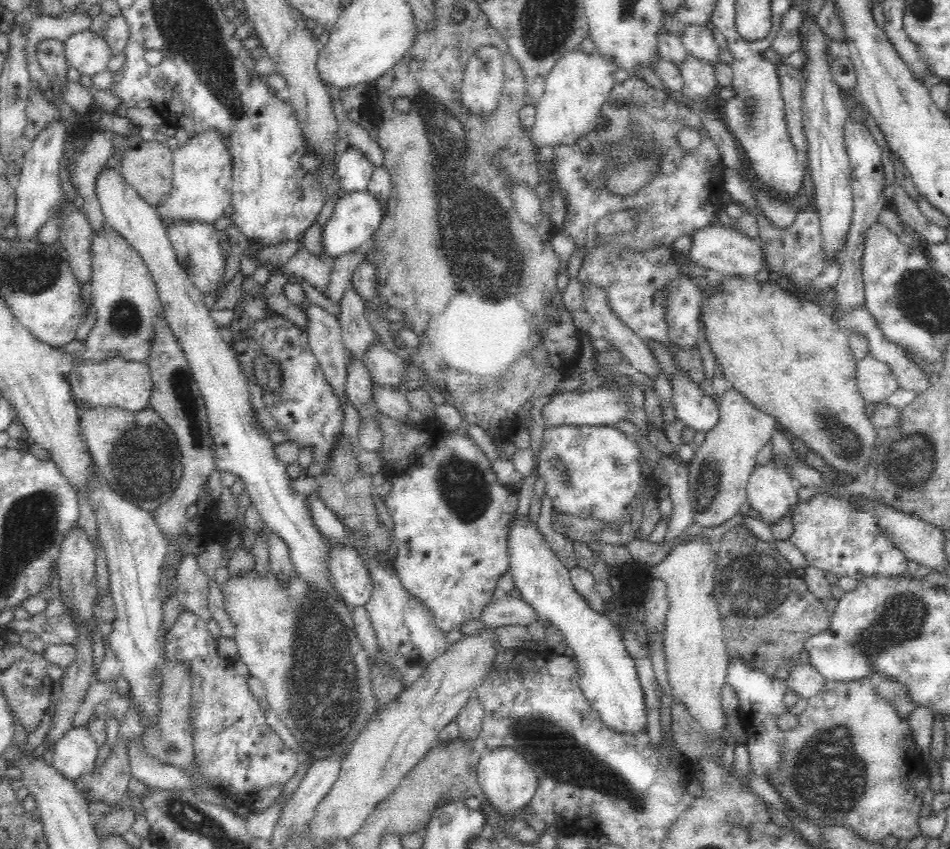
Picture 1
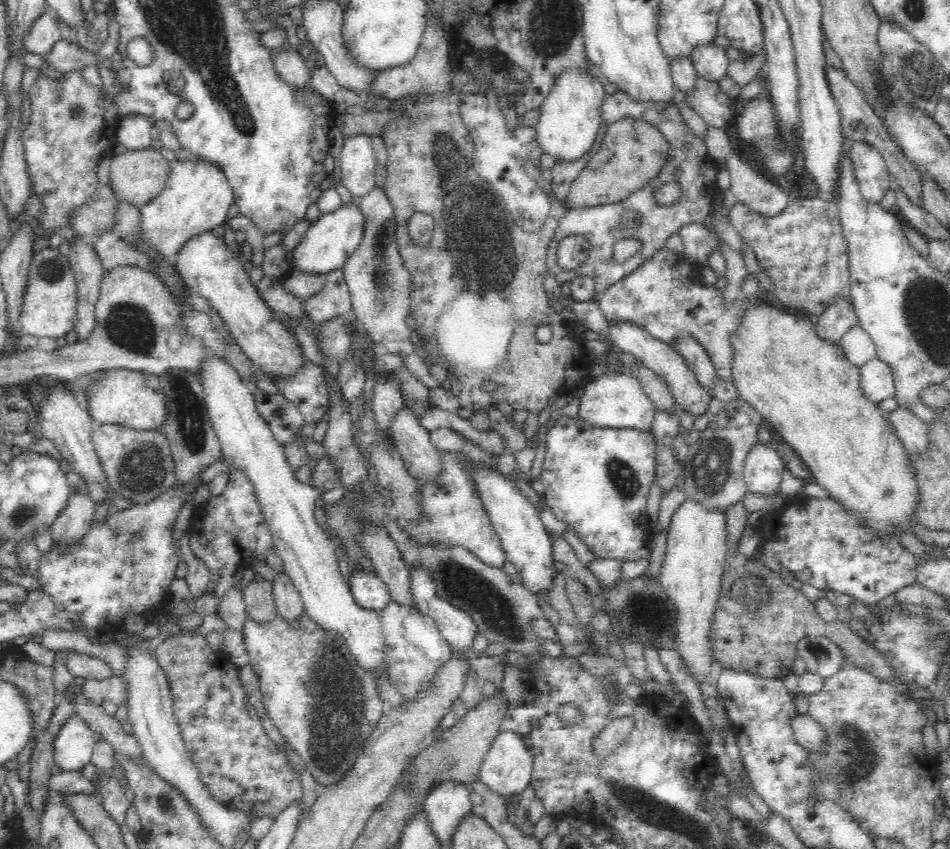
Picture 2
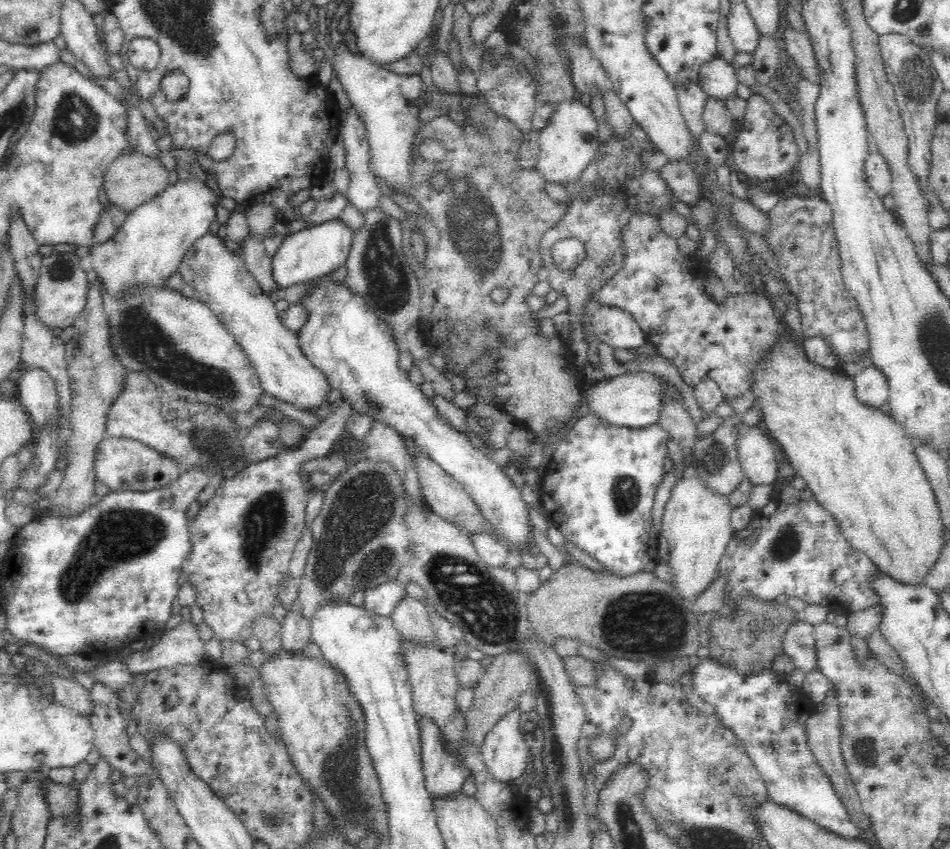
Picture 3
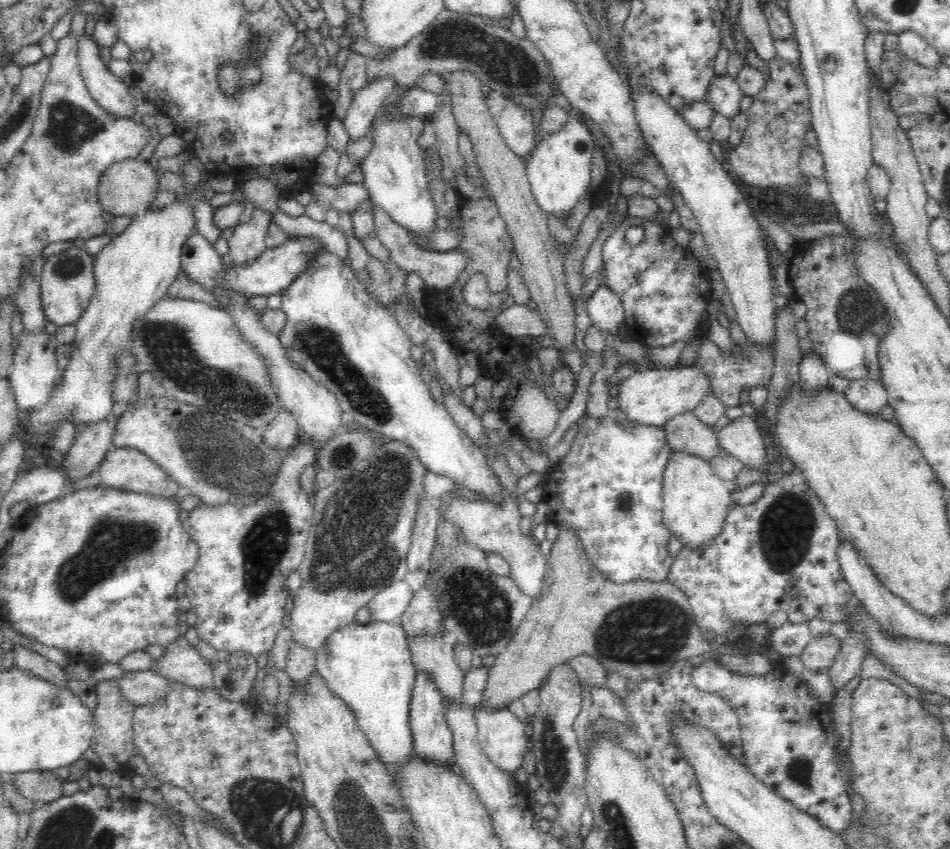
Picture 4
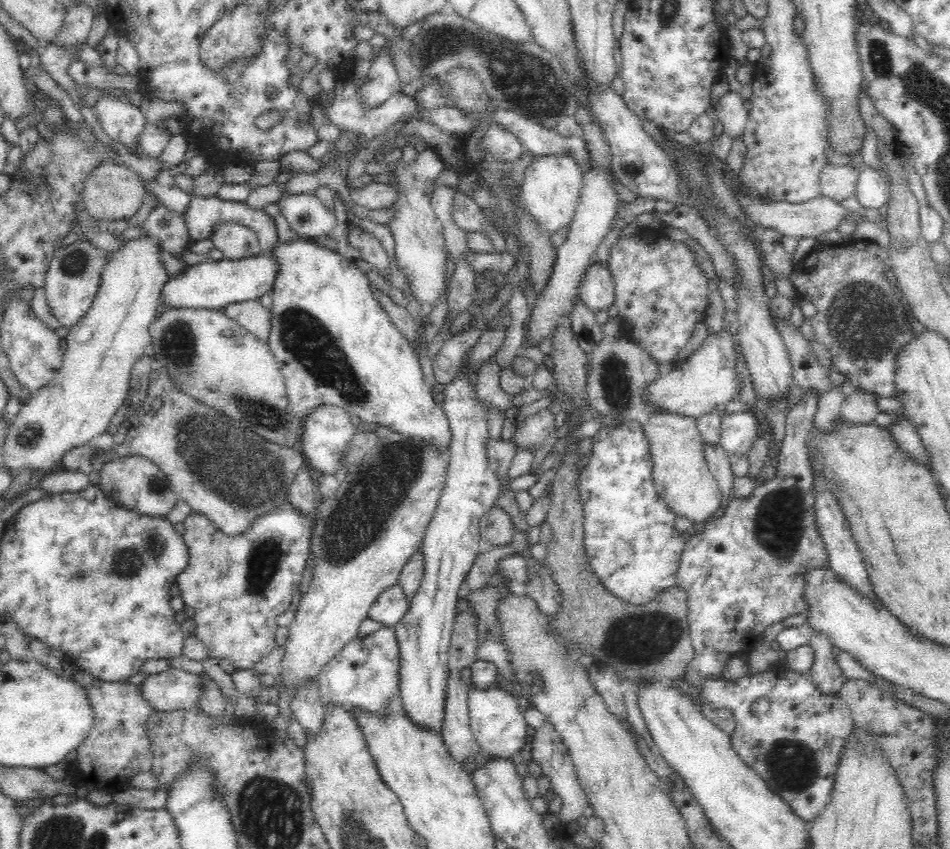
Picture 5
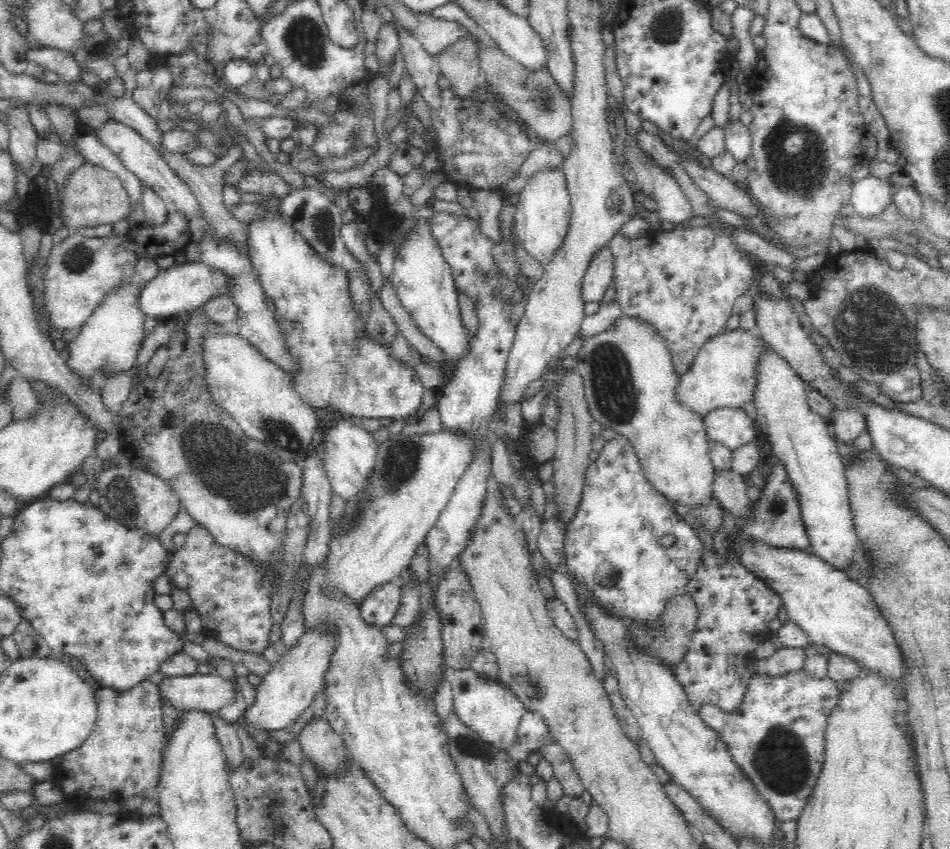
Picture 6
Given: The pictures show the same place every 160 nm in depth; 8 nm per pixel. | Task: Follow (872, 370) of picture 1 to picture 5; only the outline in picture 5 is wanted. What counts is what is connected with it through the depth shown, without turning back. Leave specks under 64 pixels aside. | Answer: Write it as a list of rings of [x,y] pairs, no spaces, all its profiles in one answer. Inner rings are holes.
[[[857,389],[852,396],[844,400],[839,415],[849,422],[873,423],[876,415],[881,412],[878,400],[875,393]]]

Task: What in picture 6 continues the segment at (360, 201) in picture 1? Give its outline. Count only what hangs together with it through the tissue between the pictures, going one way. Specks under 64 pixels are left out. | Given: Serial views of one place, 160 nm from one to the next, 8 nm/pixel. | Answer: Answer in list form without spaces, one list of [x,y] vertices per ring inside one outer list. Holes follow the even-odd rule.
[[[184,261],[168,269],[159,269],[157,276],[145,282],[144,290],[140,294],[140,305],[146,317],[174,318],[186,315],[190,310],[197,310],[204,306],[208,300],[232,294],[234,279],[222,269],[216,269],[202,261]]]

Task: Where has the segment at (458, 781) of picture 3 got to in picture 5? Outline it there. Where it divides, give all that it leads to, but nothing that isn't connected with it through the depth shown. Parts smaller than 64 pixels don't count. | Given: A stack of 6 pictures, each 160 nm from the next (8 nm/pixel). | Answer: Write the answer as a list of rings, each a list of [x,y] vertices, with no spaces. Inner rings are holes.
[[[465,373],[464,375],[457,375],[452,382],[447,384],[444,390],[445,398],[442,402],[442,409],[449,416],[450,429],[453,431],[449,464],[438,497],[436,512],[434,512],[432,520],[430,520],[425,530],[423,542],[420,546],[424,551],[424,572],[421,583],[411,596],[410,606],[406,614],[394,626],[401,651],[400,707],[411,724],[415,724],[417,728],[423,728],[423,730],[432,734],[440,735],[442,734],[444,716],[446,716],[448,650],[457,614],[455,606],[460,595],[460,589],[463,589],[466,574],[472,568],[479,552],[484,549],[479,540],[478,518],[495,505],[502,484],[504,482],[510,483],[510,480],[514,480],[518,476],[529,474],[530,466],[536,458],[536,450],[518,450],[505,477],[500,479],[500,475],[491,470],[487,463],[486,453],[484,453],[484,442],[489,437],[487,429],[489,406],[474,399],[474,389],[474,384],[469,381],[469,376]]]

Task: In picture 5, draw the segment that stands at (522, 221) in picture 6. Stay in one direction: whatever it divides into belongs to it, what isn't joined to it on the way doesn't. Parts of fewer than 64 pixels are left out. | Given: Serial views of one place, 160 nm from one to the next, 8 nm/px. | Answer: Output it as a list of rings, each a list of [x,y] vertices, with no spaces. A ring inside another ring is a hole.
[[[554,153],[534,156],[524,174],[522,199],[530,213],[538,219],[542,230],[551,236],[551,232],[571,222],[578,200],[584,188],[585,172],[570,153]]]

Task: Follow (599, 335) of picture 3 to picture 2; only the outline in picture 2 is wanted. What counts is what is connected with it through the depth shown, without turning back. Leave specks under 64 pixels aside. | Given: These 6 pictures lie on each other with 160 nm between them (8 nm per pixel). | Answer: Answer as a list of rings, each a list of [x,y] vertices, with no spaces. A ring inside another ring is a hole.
[[[631,322],[610,324],[610,335],[612,335],[612,341],[622,349],[622,352],[634,355],[644,362],[646,367],[650,367],[653,372],[661,376],[666,382],[672,398],[674,398],[677,409],[680,408],[680,410],[688,412],[694,418],[700,418],[704,414],[710,415],[710,400],[713,399],[711,393],[698,382],[694,372],[690,370],[689,366],[686,366],[684,357],[679,352],[676,352],[670,344],[651,337],[641,326],[636,326]]]

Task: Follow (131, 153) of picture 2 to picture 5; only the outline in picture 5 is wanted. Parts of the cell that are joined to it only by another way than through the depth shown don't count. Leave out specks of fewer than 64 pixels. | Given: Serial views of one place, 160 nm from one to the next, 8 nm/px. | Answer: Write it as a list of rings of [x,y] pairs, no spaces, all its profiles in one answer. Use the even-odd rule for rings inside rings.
[[[123,162],[102,163],[90,174],[86,186],[82,190],[82,206],[88,214],[102,221],[125,220],[138,212],[146,196],[144,180],[132,167]]]

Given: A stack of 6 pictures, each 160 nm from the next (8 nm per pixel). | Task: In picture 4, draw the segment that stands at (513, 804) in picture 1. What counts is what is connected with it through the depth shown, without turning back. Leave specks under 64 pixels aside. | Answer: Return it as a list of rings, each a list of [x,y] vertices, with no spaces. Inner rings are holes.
[[[474,707],[477,724],[477,739],[490,762],[504,772],[514,775],[524,764],[530,738],[525,734],[525,725],[508,708],[500,712],[483,712]]]

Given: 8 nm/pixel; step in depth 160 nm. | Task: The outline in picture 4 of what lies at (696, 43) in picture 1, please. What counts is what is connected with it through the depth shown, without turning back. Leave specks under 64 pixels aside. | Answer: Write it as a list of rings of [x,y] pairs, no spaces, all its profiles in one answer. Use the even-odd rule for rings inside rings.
[[[728,72],[724,74],[713,74],[709,78],[708,88],[705,94],[705,101],[712,107],[713,112],[720,112],[730,118],[740,111],[740,101],[743,92]]]

